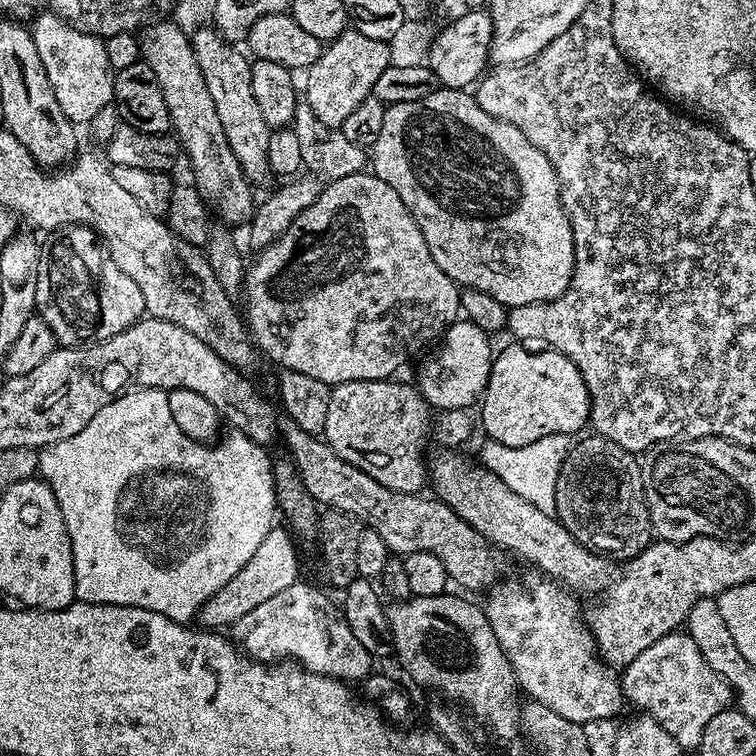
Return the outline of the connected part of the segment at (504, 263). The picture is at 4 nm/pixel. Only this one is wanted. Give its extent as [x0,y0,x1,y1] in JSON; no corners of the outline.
[370,86,576,310]

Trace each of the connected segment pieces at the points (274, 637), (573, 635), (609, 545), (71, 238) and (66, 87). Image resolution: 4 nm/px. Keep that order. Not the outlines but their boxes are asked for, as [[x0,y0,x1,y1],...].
[[234,583,374,682],[484,576,625,725],[554,434,654,562],[36,224,145,348],[30,12,116,125]]

